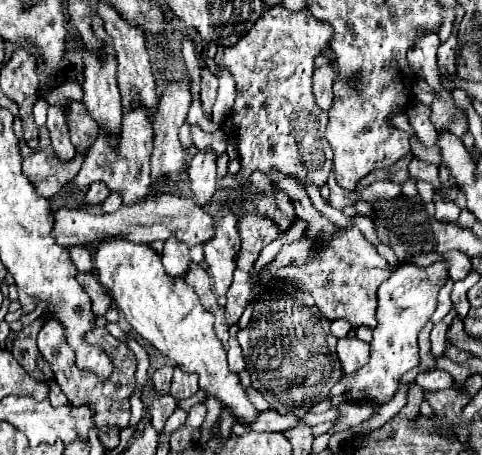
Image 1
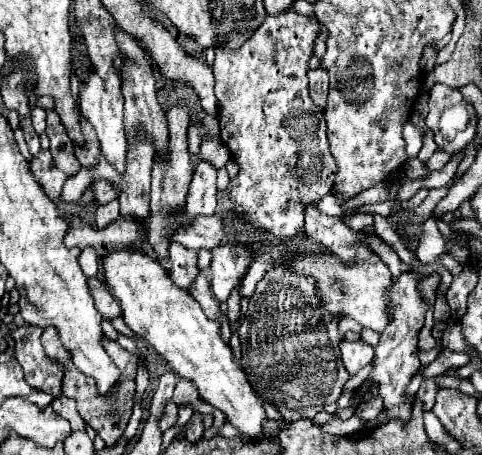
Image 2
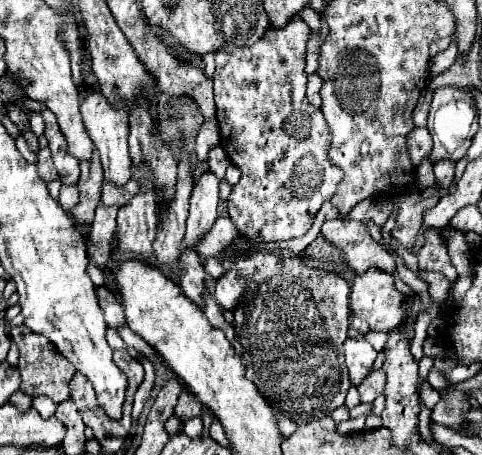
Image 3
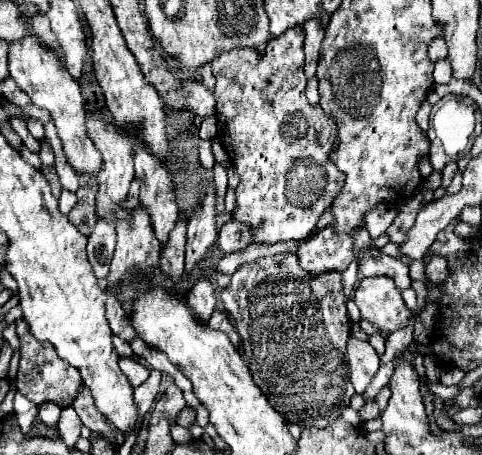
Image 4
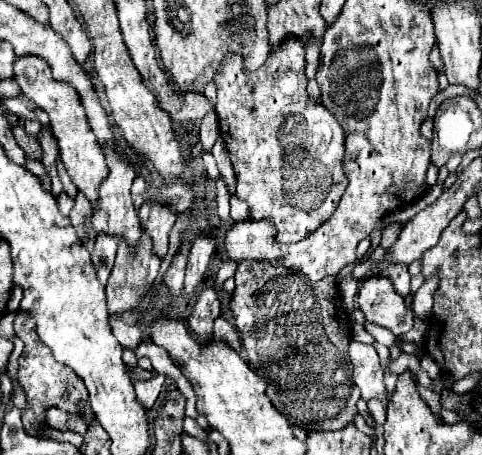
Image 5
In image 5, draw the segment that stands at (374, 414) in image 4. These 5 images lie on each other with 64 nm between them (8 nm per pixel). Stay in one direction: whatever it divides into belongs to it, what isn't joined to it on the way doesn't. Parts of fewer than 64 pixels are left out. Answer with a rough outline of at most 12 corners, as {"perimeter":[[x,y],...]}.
{"perimeter":[[370,400],[368,409],[375,422],[383,425],[386,409],[378,400]]}

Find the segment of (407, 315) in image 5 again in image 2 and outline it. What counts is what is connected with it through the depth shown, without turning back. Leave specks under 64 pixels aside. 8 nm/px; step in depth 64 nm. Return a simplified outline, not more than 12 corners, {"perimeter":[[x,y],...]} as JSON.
{"perimeter":[[368,248],[344,264],[334,254],[290,258],[312,272],[328,312],[382,332],[392,274]]}

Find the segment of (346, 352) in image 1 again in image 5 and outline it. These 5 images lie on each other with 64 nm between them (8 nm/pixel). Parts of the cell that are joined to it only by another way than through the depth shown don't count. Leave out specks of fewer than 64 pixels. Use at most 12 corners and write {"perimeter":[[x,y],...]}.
{"perimeter":[[350,342],[354,384],[362,398],[388,406],[374,346]]}

